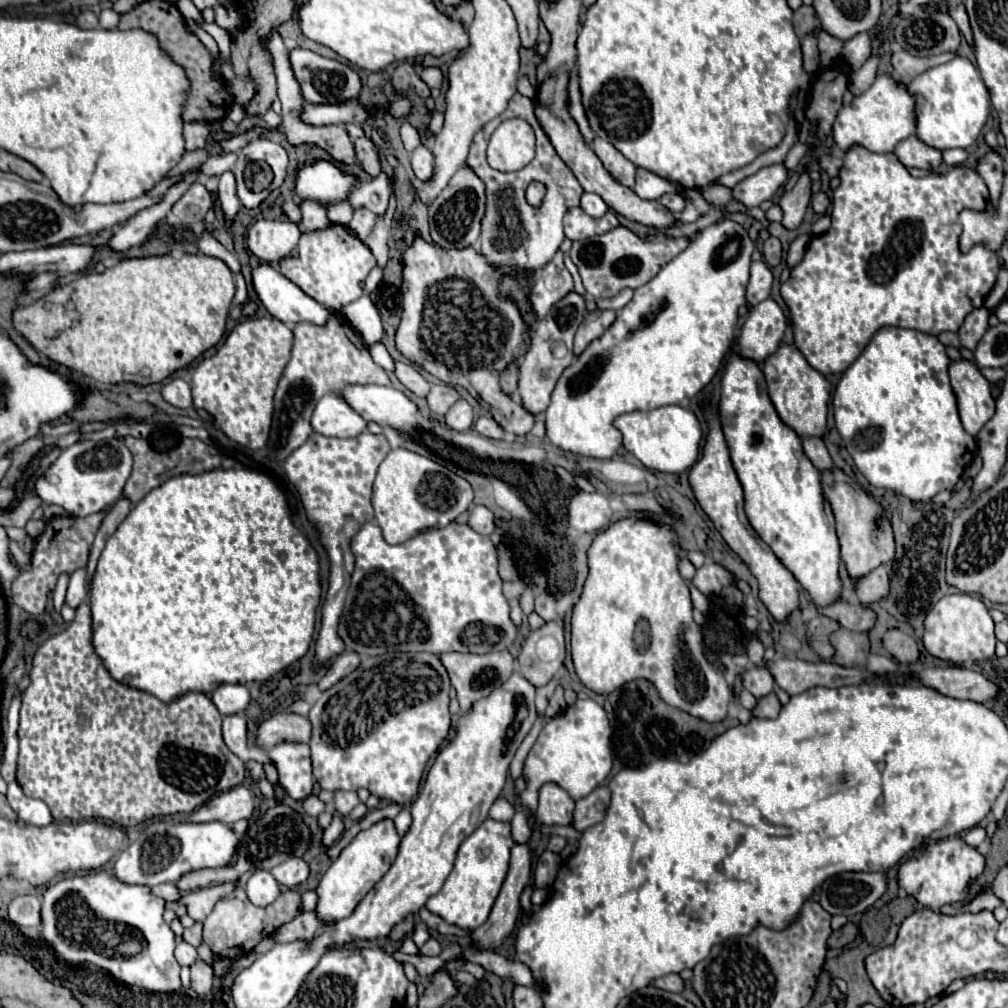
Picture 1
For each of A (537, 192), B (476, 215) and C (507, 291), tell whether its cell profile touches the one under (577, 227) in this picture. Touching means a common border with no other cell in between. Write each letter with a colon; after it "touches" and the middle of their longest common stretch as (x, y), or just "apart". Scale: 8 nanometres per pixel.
A: apart
B: apart
C: touches (563, 218)

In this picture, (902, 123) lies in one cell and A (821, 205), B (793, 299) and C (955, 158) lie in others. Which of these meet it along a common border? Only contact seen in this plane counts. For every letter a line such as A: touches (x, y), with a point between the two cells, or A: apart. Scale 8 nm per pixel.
A: apart
B: touches (867, 149)
C: apart

